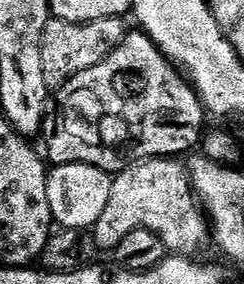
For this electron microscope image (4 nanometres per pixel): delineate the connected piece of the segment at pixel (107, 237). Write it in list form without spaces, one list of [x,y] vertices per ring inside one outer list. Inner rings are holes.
[[[176,158],[145,160],[125,172],[115,173],[110,202],[102,210],[94,229],[97,249],[115,250],[130,233],[138,228],[150,230],[164,244],[169,253],[195,257],[195,252],[210,244],[210,221],[192,187],[187,167]],[[96,235],[96,236],[95,236]]]

